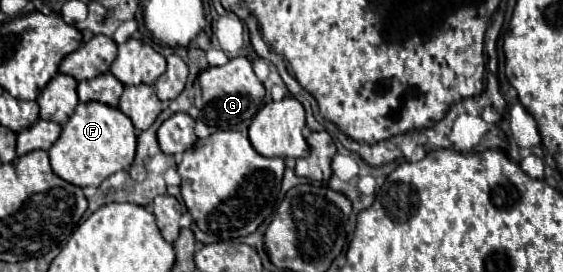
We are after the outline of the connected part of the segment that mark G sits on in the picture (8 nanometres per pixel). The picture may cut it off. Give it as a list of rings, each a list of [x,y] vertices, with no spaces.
[[[234,57],[222,67],[204,69],[198,81],[202,89],[202,101],[198,101],[198,109],[200,109],[198,119],[204,121],[208,127],[232,129],[246,135],[254,115],[258,113],[264,101],[264,85],[254,75],[252,63],[246,57]]]

